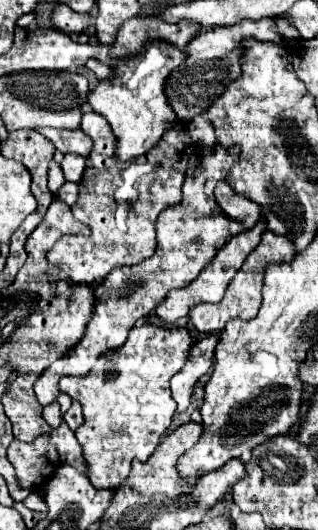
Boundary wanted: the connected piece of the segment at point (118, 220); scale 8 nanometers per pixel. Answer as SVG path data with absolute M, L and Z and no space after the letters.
M94 112L82 116L80 128L94 140L94 148L86 160L84 178L80 182L80 198L72 208L76 220L86 222L92 230L88 238L72 236L58 240L48 252L50 266L58 266L64 278L76 284L98 284L116 266L132 266L150 258L156 246L154 222L166 206L182 200L182 182L186 176L192 138L184 122L166 130L158 146L130 162L120 162L114 154L116 138L106 118Z

